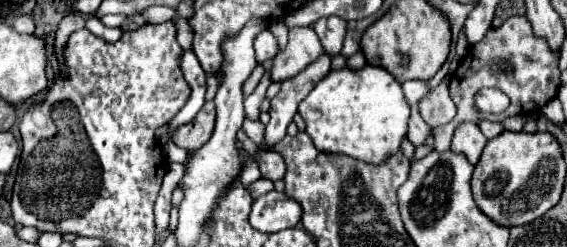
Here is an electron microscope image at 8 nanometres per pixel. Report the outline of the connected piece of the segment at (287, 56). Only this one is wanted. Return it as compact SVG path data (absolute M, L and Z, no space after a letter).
M310 26L290 28L288 46L272 60L272 72L270 72L272 82L282 82L296 76L310 62L314 62L314 58L320 58L322 54L324 54L324 48L314 28Z

